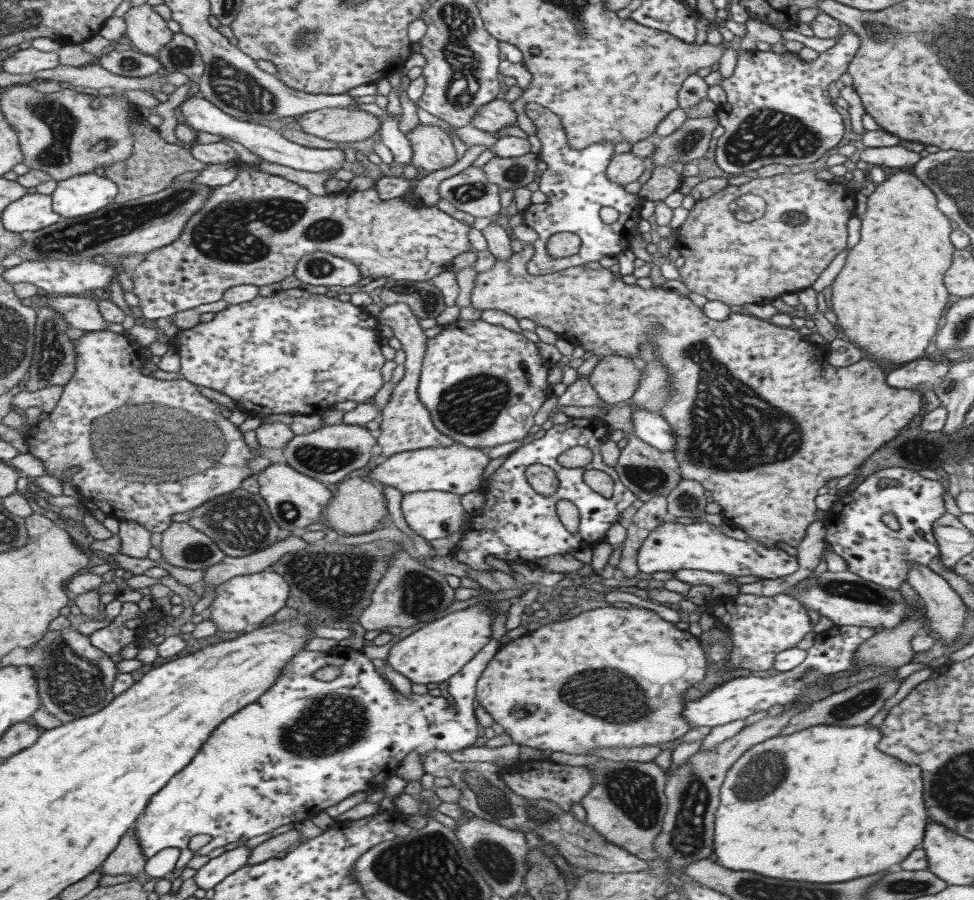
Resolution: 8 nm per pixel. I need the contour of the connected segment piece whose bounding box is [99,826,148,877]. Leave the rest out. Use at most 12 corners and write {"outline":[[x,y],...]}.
{"outline":[[135,826],[104,860],[99,871],[110,876],[145,870]]}

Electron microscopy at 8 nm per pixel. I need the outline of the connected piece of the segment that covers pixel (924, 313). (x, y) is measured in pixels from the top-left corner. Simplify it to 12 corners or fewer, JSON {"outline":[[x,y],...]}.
{"outline":[[911,169],[876,184],[831,284],[887,372],[920,359],[952,224]]}

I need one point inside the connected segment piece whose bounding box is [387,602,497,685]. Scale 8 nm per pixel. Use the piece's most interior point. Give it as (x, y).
(435, 653)

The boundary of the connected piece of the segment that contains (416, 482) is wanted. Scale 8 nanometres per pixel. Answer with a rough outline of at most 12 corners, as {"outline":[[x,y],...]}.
{"outline":[[461,443],[382,459],[368,476],[402,493],[480,490],[488,450]]}

